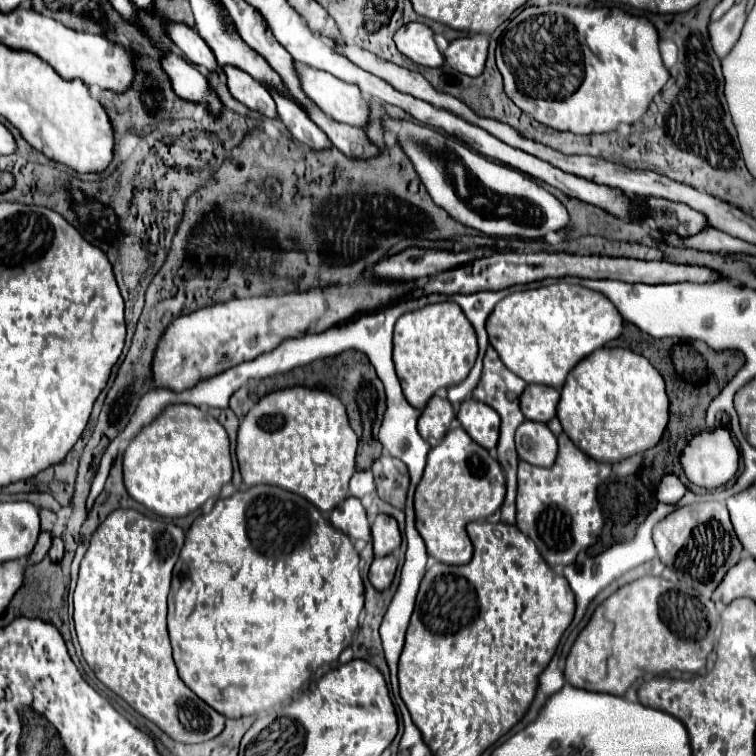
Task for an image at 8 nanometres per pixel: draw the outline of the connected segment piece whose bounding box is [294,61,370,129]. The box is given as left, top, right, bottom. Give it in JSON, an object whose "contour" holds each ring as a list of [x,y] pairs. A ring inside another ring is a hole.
{"contour":[[[294,61],[294,69],[298,69],[298,79],[302,81],[302,91],[306,93],[306,97],[310,97],[310,101],[314,101],[314,105],[318,105],[328,117],[332,117],[334,121],[346,123],[346,125],[354,125],[358,129],[364,129],[370,121],[370,107],[364,103],[362,91],[358,89],[358,85],[354,83],[346,83],[326,71],[314,69],[310,65],[302,65],[298,61]]]}

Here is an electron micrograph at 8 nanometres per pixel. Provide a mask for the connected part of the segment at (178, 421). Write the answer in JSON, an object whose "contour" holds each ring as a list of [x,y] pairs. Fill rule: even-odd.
{"contour":[[[188,403],[168,405],[152,423],[144,425],[124,451],[122,465],[130,497],[160,517],[186,517],[232,479],[230,441],[224,427]]]}

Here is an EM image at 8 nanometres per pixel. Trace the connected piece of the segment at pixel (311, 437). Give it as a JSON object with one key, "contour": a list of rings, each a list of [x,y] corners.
{"contour":[[[300,385],[264,395],[240,421],[236,437],[236,457],[246,487],[260,483],[278,485],[286,491],[310,499],[320,511],[332,511],[348,497],[348,481],[356,470],[357,447],[358,437],[348,423],[346,409],[340,399],[328,391],[308,389]]]}

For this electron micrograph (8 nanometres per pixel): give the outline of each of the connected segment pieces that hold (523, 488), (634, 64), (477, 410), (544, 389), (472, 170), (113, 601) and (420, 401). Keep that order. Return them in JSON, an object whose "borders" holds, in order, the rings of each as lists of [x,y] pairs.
{"borders":[[[[566,433],[558,435],[558,457],[552,467],[534,467],[520,461],[516,527],[536,543],[540,555],[552,567],[572,563],[580,551],[596,543],[604,526],[602,509],[596,499],[596,487],[609,476],[610,465],[594,461],[582,453]]],[[[556,3],[546,7],[524,7],[500,37],[496,65],[504,77],[506,95],[524,113],[556,131],[586,135],[614,131],[618,123],[636,123],[668,81],[654,25],[646,17],[630,15],[618,7],[598,7],[592,11]]],[[[466,399],[464,403],[460,403],[456,419],[462,423],[464,431],[478,445],[482,445],[486,449],[496,447],[500,417],[492,407],[484,405],[482,401],[476,401],[476,399]]],[[[528,385],[520,397],[520,409],[530,421],[548,423],[556,415],[560,393],[548,385]]],[[[384,119],[382,123],[386,131],[394,131],[398,135],[398,143],[414,163],[414,169],[434,203],[446,209],[456,221],[486,235],[520,235],[526,239],[538,239],[548,231],[558,231],[568,225],[566,207],[526,173],[482,157],[456,137],[446,137],[432,127],[396,119]]],[[[116,509],[92,533],[74,589],[74,623],[82,655],[94,675],[140,715],[180,743],[202,743],[224,729],[224,717],[196,697],[178,677],[167,629],[170,573],[182,551],[184,531],[168,521],[150,519],[136,509]]],[[[444,301],[410,311],[394,327],[394,365],[404,397],[416,409],[424,409],[440,387],[452,387],[466,379],[478,355],[476,333],[458,303]]]]}

